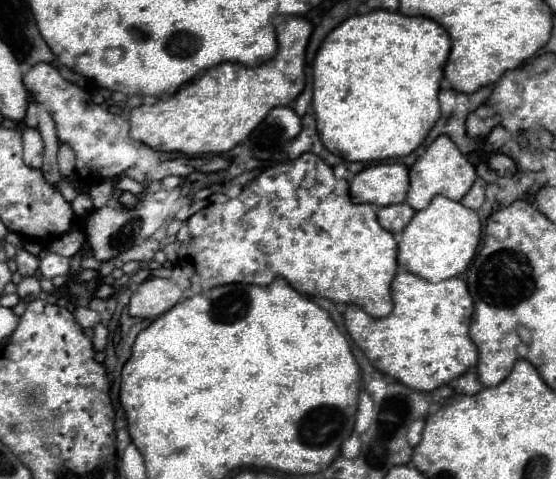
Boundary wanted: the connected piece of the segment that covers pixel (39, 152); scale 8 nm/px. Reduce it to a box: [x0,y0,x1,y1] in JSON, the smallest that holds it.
[23,128,43,168]

